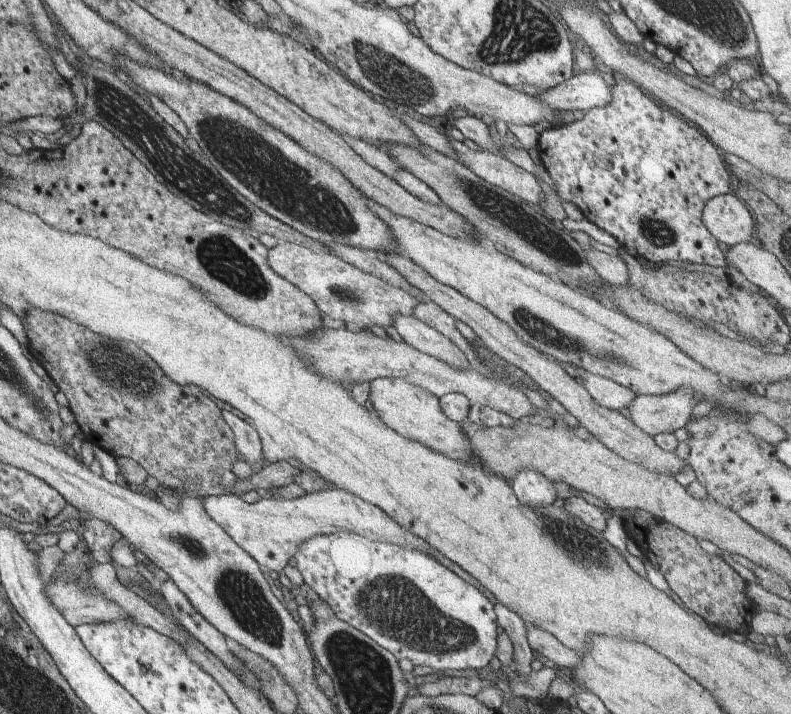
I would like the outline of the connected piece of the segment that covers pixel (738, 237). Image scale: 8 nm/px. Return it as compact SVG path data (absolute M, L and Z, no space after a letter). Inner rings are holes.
M726 193L707 200L702 220L709 233L726 246L750 243L754 220L737 195Z

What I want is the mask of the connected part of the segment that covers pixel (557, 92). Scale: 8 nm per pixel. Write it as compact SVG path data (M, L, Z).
M576 71L568 80L535 97L556 111L580 109L587 113L610 100L610 80L600 72Z

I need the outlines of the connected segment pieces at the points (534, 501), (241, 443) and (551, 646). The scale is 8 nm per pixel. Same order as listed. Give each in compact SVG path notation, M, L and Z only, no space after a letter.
M521 469L509 484L516 498L527 507L547 507L557 498L554 484L532 469Z
M221 409L224 420L230 425L232 429L235 445L240 454L240 458L250 464L256 464L260 460L262 454L262 441L257 430L248 424L246 420L239 418L232 412Z
M525 623L525 625L527 643L536 654L554 662L556 668L564 666L572 670L579 663L578 652L562 645L553 634L535 624Z

